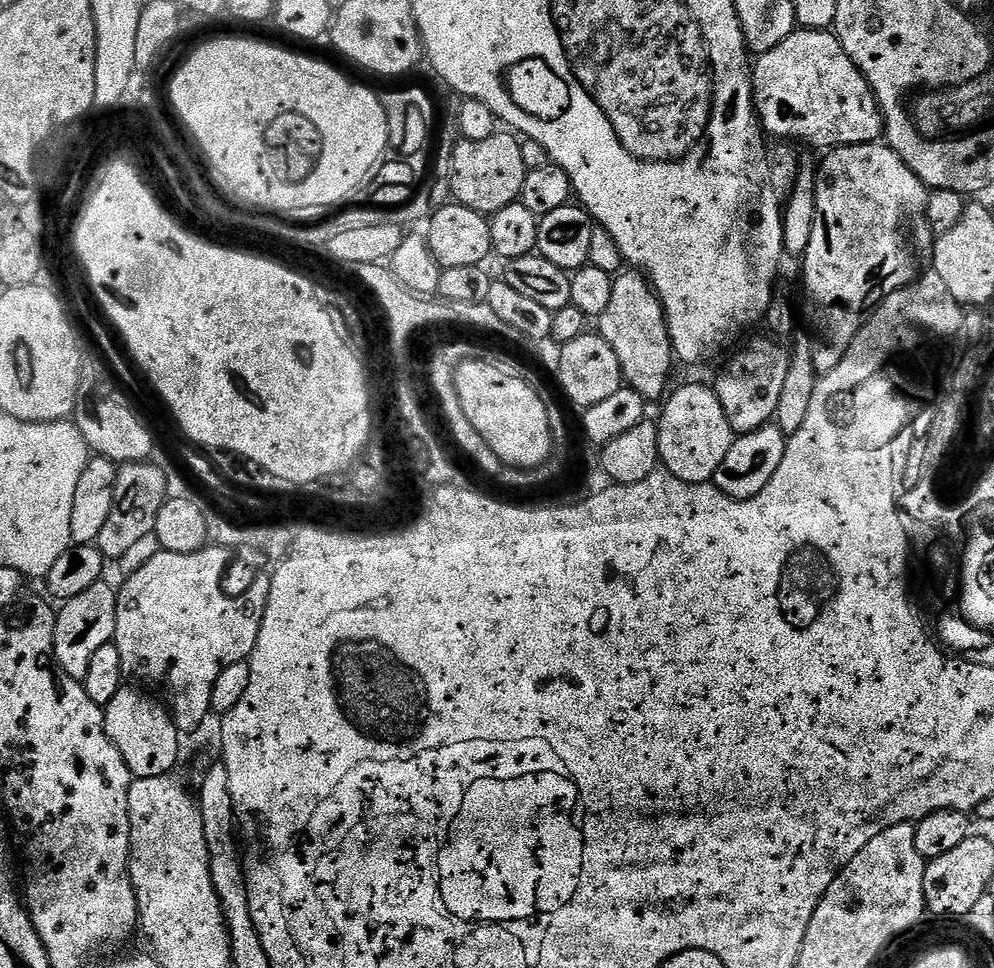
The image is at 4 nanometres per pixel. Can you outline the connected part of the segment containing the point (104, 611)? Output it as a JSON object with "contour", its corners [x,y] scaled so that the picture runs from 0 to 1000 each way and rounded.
{"contour":[[[102,601],[78,614],[78,618],[70,618],[59,625],[56,633],[54,671],[57,686],[70,700],[82,705],[87,700],[91,680],[95,680],[95,675],[102,667],[114,664],[117,656],[118,615],[116,606],[112,607],[108,601]]]}

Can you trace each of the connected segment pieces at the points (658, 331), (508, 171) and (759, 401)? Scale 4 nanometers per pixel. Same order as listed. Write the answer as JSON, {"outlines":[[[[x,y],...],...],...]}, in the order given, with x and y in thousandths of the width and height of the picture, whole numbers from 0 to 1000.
{"outlines":[[[[628,279],[617,288],[614,312],[602,327],[602,335],[602,346],[614,357],[614,362],[618,362],[622,370],[627,396],[648,410],[649,414],[663,414],[669,408],[668,400],[676,384],[678,365],[668,318],[656,301],[655,293],[649,290],[645,282]]],[[[501,134],[493,143],[485,143],[485,147],[464,144],[462,148],[455,153],[455,179],[451,182],[454,206],[458,210],[479,219],[496,221],[522,208],[531,173],[525,167],[523,145],[514,135]]],[[[772,350],[761,351],[754,360],[746,361],[720,388],[718,404],[722,415],[726,415],[726,424],[730,424],[737,447],[758,446],[770,441],[780,431],[795,364],[792,358],[784,360],[780,350]]]]}

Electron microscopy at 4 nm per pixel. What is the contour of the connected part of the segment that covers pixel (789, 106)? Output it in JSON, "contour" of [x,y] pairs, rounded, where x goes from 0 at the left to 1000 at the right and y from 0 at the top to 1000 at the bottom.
{"contour":[[[805,29],[797,33],[779,52],[766,54],[760,59],[756,67],[757,72],[757,104],[761,111],[761,120],[765,123],[765,131],[769,133],[774,142],[779,142],[785,147],[802,147],[806,145],[809,149],[814,149],[817,153],[829,153],[836,155],[838,153],[850,153],[856,149],[879,149],[889,140],[889,120],[885,117],[885,107],[881,103],[881,98],[877,96],[877,90],[873,87],[873,82],[863,72],[861,65],[851,56],[851,52],[845,45],[844,39],[836,32],[826,31],[824,29]]]}

